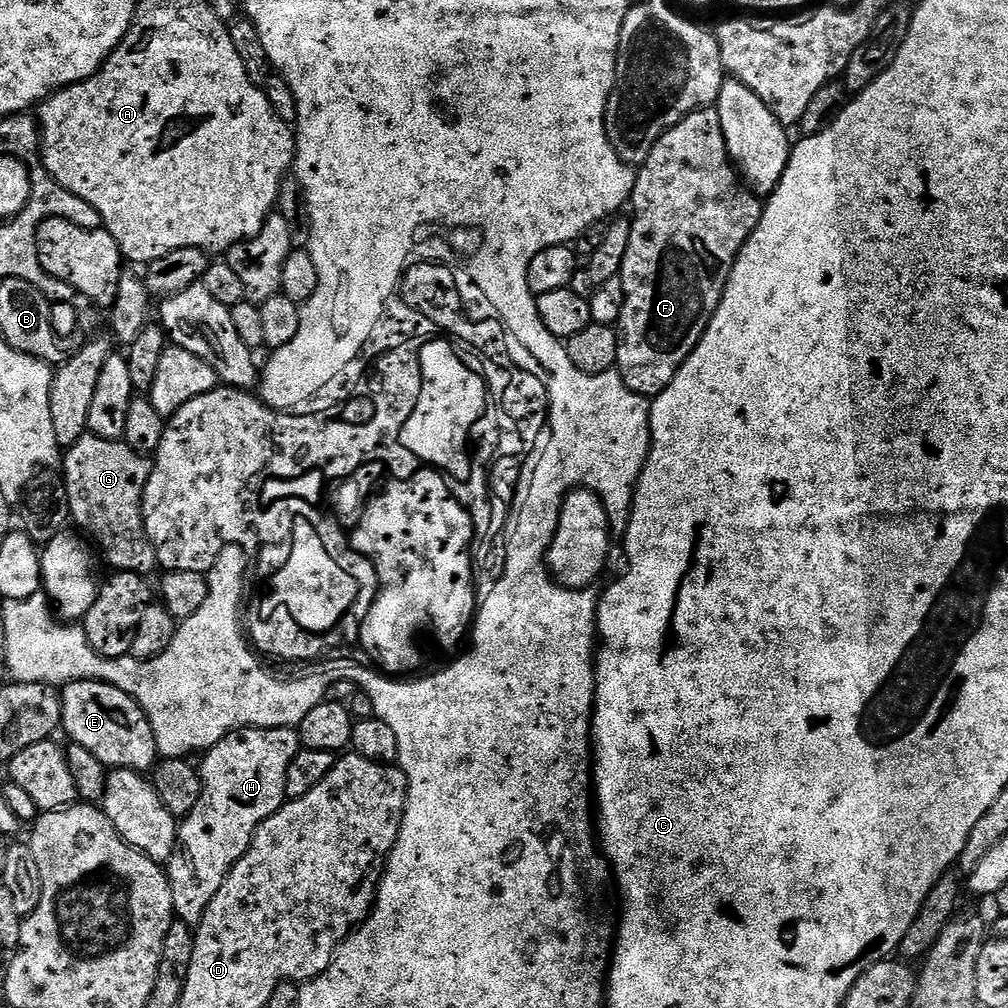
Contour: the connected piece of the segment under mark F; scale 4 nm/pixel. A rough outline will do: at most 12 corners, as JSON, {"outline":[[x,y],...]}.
{"outline":[[715,107],[639,165],[615,371],[659,396],[762,211]]}

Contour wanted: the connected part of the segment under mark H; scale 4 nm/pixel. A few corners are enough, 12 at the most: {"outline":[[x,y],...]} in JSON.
{"outline":[[237,728],[203,753],[202,798],[166,865],[200,923],[284,807],[296,728]]}

